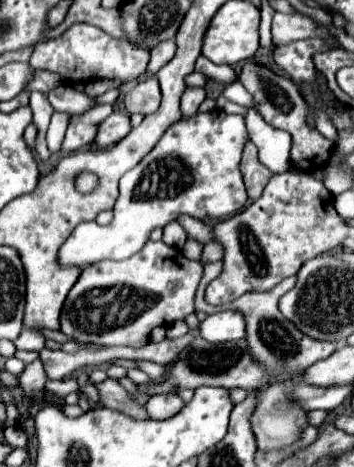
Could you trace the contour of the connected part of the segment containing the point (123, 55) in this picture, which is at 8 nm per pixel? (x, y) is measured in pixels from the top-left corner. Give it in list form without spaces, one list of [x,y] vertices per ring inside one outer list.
[[[76,23],[68,27],[60,37],[52,41],[44,41],[34,45],[30,65],[34,69],[46,69],[58,73],[62,83],[70,85],[74,81],[90,81],[90,79],[124,79],[132,81],[138,79],[148,65],[150,51],[140,49],[126,39],[114,39],[108,33],[102,33],[100,27],[88,23]]]

